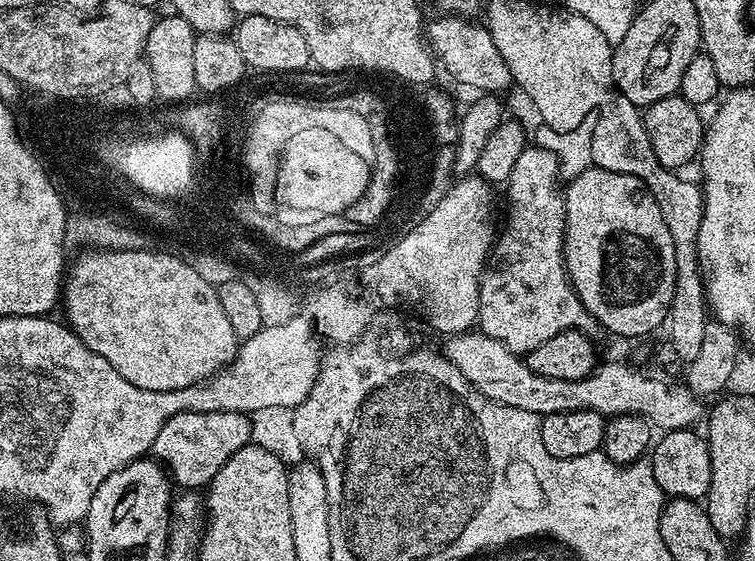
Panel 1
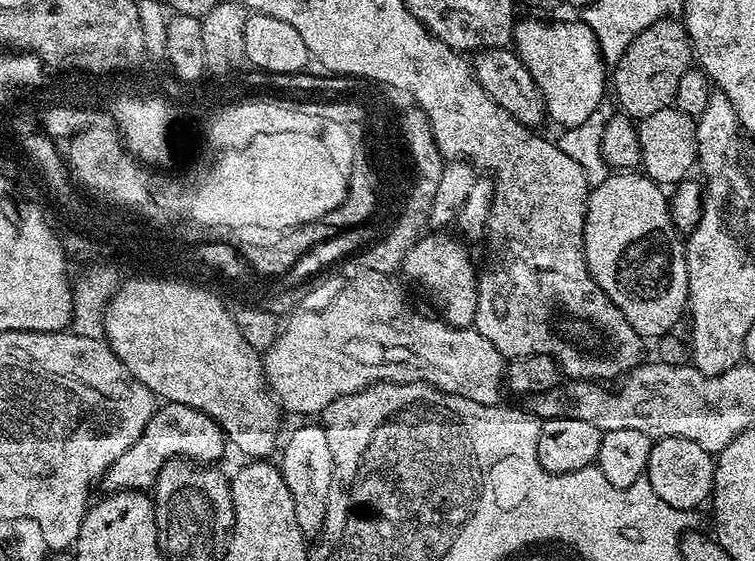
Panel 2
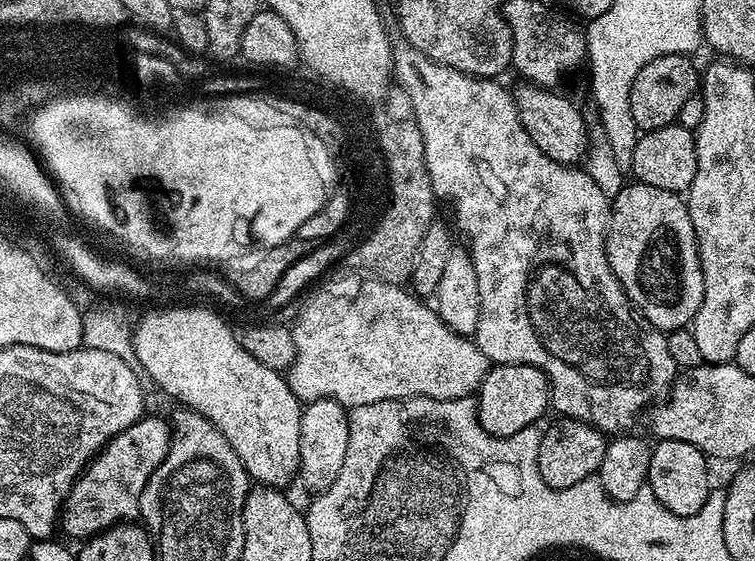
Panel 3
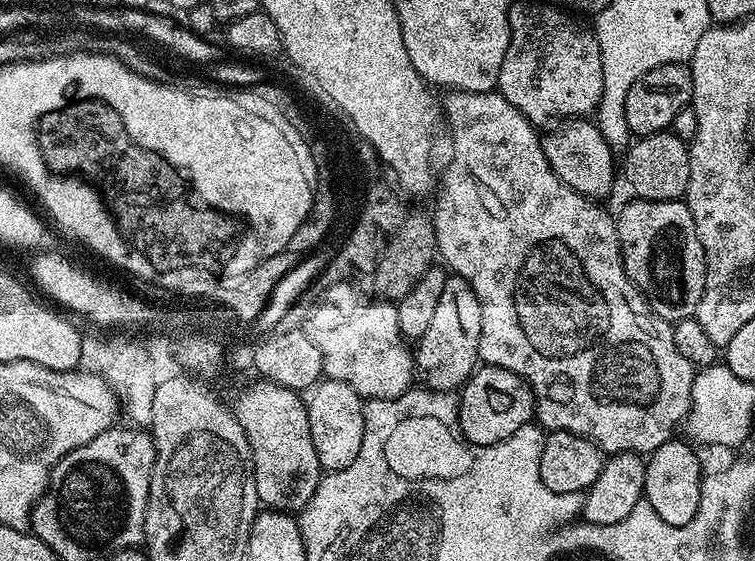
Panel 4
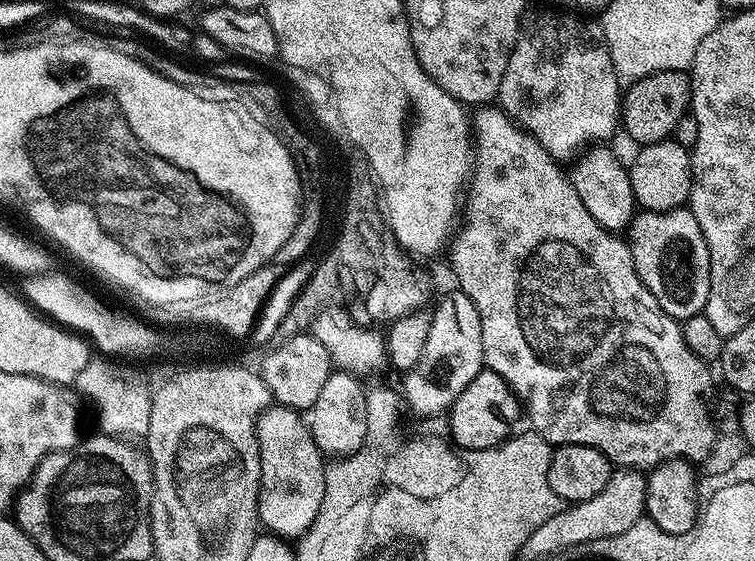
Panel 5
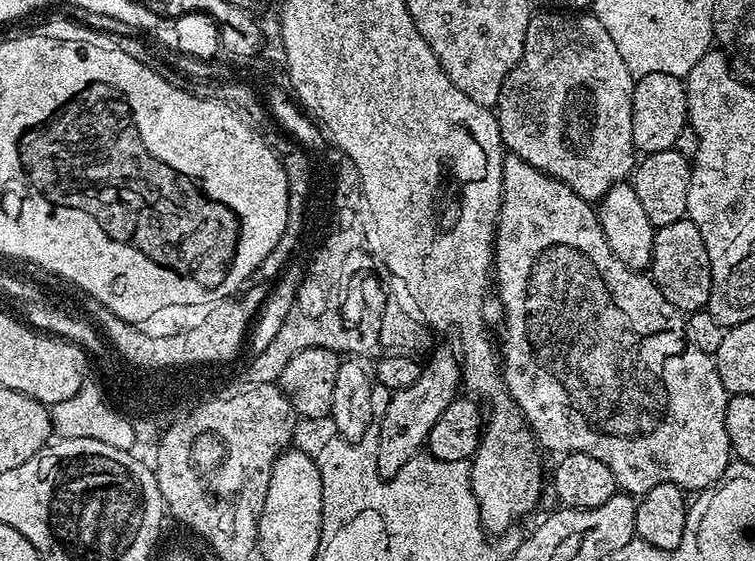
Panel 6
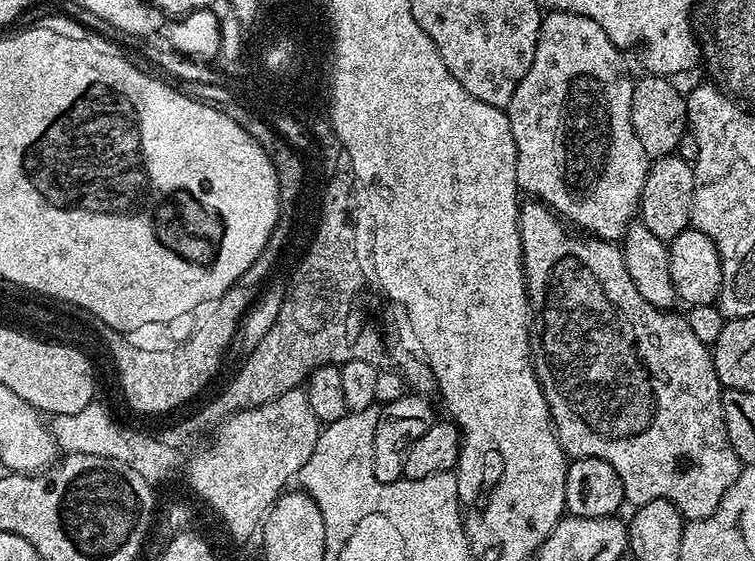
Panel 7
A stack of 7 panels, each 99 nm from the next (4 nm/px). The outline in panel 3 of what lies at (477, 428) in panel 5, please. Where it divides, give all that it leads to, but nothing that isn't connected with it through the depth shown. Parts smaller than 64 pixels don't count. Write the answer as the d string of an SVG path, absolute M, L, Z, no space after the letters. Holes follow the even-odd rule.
M492 364L491 367L489 367L487 374L485 374L485 376L482 378L482 382L480 383L478 391L475 393L474 399L476 401L476 417L480 420L482 430L486 430L492 436L513 436L518 432L518 430L533 427L533 425L537 423L536 419L538 419L544 411L549 411L550 385L548 383L548 376L544 371L541 370L541 368L535 368L534 366L530 366L529 364Z

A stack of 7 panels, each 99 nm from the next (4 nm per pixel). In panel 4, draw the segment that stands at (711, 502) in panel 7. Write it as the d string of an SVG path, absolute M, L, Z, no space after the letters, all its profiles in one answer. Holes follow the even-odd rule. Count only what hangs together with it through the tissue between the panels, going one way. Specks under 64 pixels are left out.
M455 90L449 91L448 96L442 102L442 116L448 119L448 132L452 135L452 157L448 160L448 165L444 168L444 173L439 173L438 187L436 192L436 209L432 212L432 220L430 216L430 228L436 231L436 248L440 251L440 256L446 263L452 267L451 271L455 275L460 276L471 286L474 294L478 298L478 302L482 306L482 334L478 342L478 356L484 364L493 364L502 370L510 370L514 374L522 376L527 384L532 387L532 393L536 395L536 416L538 417L539 427L553 432L573 432L579 436L585 436L587 440L592 440L600 447L600 451L605 454L615 454L618 452L639 452L641 454L650 454L654 450L658 450L658 446L662 446L667 440L673 439L676 428L676 423L683 421L688 414L688 407L692 401L692 378L694 375L694 366L690 362L686 362L686 358L682 358L682 354L678 354L678 350L674 346L674 334L672 333L672 324L669 321L662 319L658 314L652 312L652 308L644 301L644 295L630 282L630 278L624 273L624 259L620 256L620 243L616 237L616 221L610 215L600 209L601 205L597 201L589 200L588 197L575 192L570 186L566 186L556 177L554 170L550 166L550 162L544 153L544 146L541 137L536 137L533 121L527 120L524 115L514 106L510 106L510 102L506 102L504 95L498 90L491 92L458 92Z

